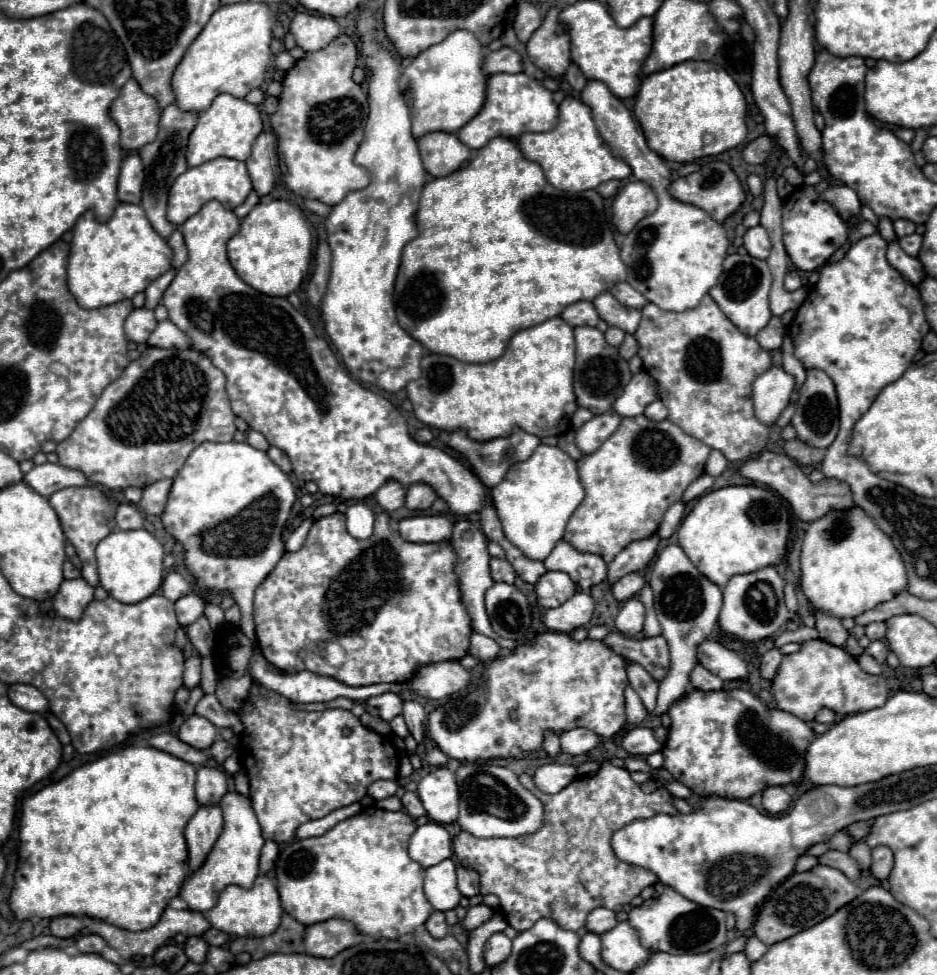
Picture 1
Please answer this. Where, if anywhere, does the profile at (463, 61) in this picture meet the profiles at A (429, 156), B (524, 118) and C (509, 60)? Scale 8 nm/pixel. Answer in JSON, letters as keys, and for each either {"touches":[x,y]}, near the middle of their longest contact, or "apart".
{"A":{"touches":[435,130]},"B":{"touches":[480,109]},"C":{"touches":[483,64]}}

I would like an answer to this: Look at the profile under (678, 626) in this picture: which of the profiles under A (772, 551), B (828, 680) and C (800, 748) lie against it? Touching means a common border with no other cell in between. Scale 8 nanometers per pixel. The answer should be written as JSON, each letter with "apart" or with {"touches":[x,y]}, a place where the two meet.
{"A":{"touches":[695,566]},"B":"apart","C":{"touches":[677,700]}}

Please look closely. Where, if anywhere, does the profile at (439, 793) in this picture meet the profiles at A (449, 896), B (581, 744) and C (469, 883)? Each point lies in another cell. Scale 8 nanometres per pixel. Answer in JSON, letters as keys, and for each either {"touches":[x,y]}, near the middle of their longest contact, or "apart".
{"A":"apart","B":"apart","C":"apart"}

